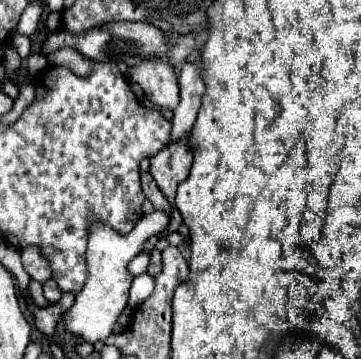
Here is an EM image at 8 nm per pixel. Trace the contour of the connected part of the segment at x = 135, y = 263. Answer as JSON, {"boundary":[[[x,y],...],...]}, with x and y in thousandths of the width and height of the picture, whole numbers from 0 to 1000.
{"boundary":[[[393,699],[393,705],[382,705],[382,710],[360,727],[355,755],[360,755],[371,772],[377,772],[377,766],[393,766],[393,760],[404,760],[410,733],[416,733],[416,699]]]}

